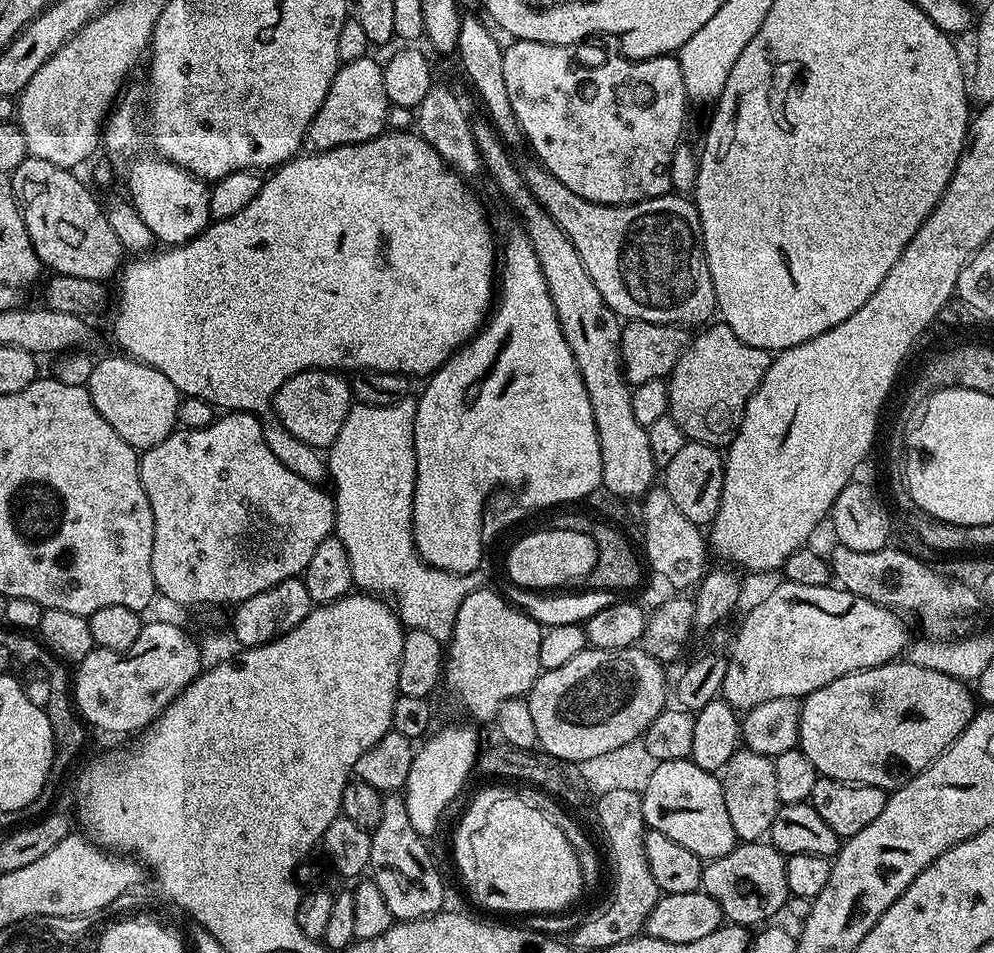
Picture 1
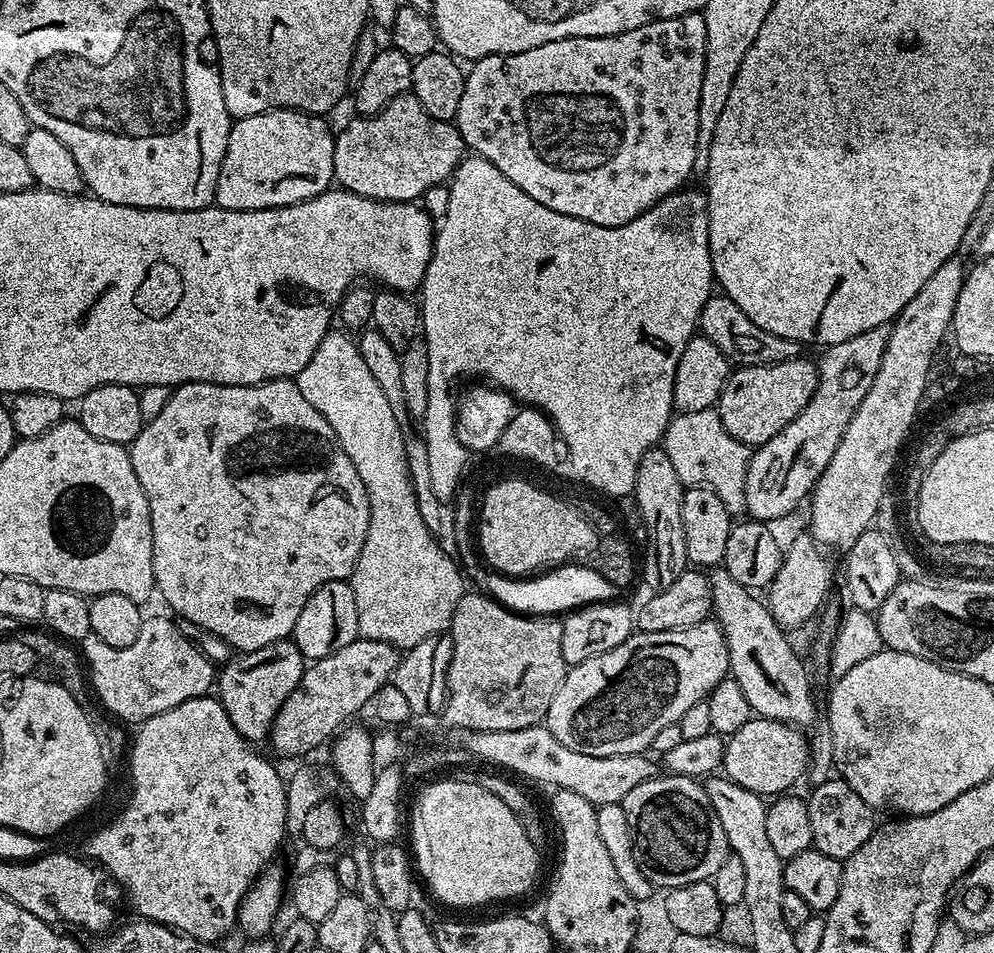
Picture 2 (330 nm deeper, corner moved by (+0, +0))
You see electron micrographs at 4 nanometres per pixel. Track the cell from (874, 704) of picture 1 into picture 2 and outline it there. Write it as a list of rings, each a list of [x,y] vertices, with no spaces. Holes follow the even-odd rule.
[[[753,718],[733,736],[727,737],[724,745],[723,775],[746,786],[754,794],[775,798],[787,793],[791,784],[805,779],[809,760],[809,737],[801,729],[777,720]]]

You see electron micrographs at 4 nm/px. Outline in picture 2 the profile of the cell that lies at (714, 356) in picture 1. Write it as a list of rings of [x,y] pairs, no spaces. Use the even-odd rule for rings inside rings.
[[[805,358],[783,360],[777,364],[746,364],[731,373],[718,401],[722,426],[738,442],[759,446],[770,442],[778,430],[790,426],[806,402],[814,398],[820,377],[819,367]]]

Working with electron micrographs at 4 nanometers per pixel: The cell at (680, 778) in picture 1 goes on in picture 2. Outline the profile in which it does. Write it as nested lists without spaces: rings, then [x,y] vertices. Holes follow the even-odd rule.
[[[660,774],[642,782],[642,786],[634,786],[634,790],[626,794],[623,805],[632,835],[634,858],[638,866],[642,866],[642,874],[646,874],[646,878],[650,878],[657,889],[677,888],[699,880],[711,881],[722,862],[726,862],[730,854],[726,830],[722,830],[722,822],[718,822],[718,814],[700,780],[691,780],[689,776]]]

